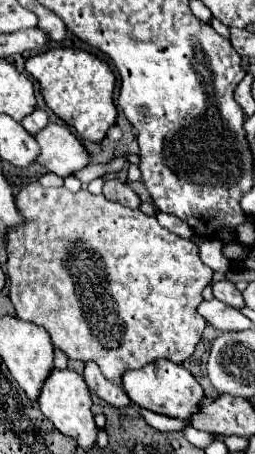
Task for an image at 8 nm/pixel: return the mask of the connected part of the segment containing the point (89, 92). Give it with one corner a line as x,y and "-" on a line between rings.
55,47
35,57
29,57
25,61
25,69
39,81
41,95
45,97
49,109
61,121
73,127
79,137
87,141
101,141
105,137
107,129
115,123
117,117
117,109
113,103
115,75
109,69
107,61
95,57
89,51

